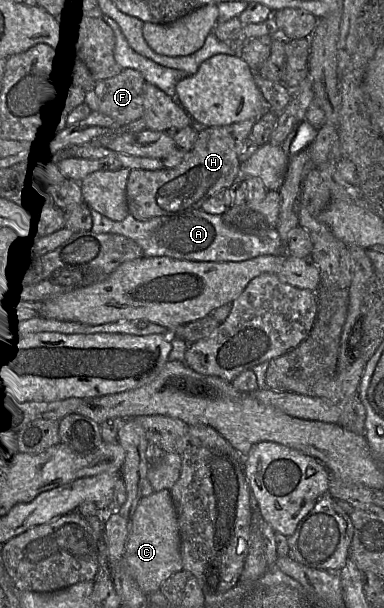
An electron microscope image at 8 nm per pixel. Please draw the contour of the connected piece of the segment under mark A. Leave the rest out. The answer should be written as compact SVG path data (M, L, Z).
M91 209L95 233L123 235L136 242L145 257L166 256L189 261L241 262L260 255L278 255L284 252L284 244L276 228L257 234L246 234L228 227L221 215L208 214L200 209L169 216L153 217L139 221L128 214L122 221L113 221Z

